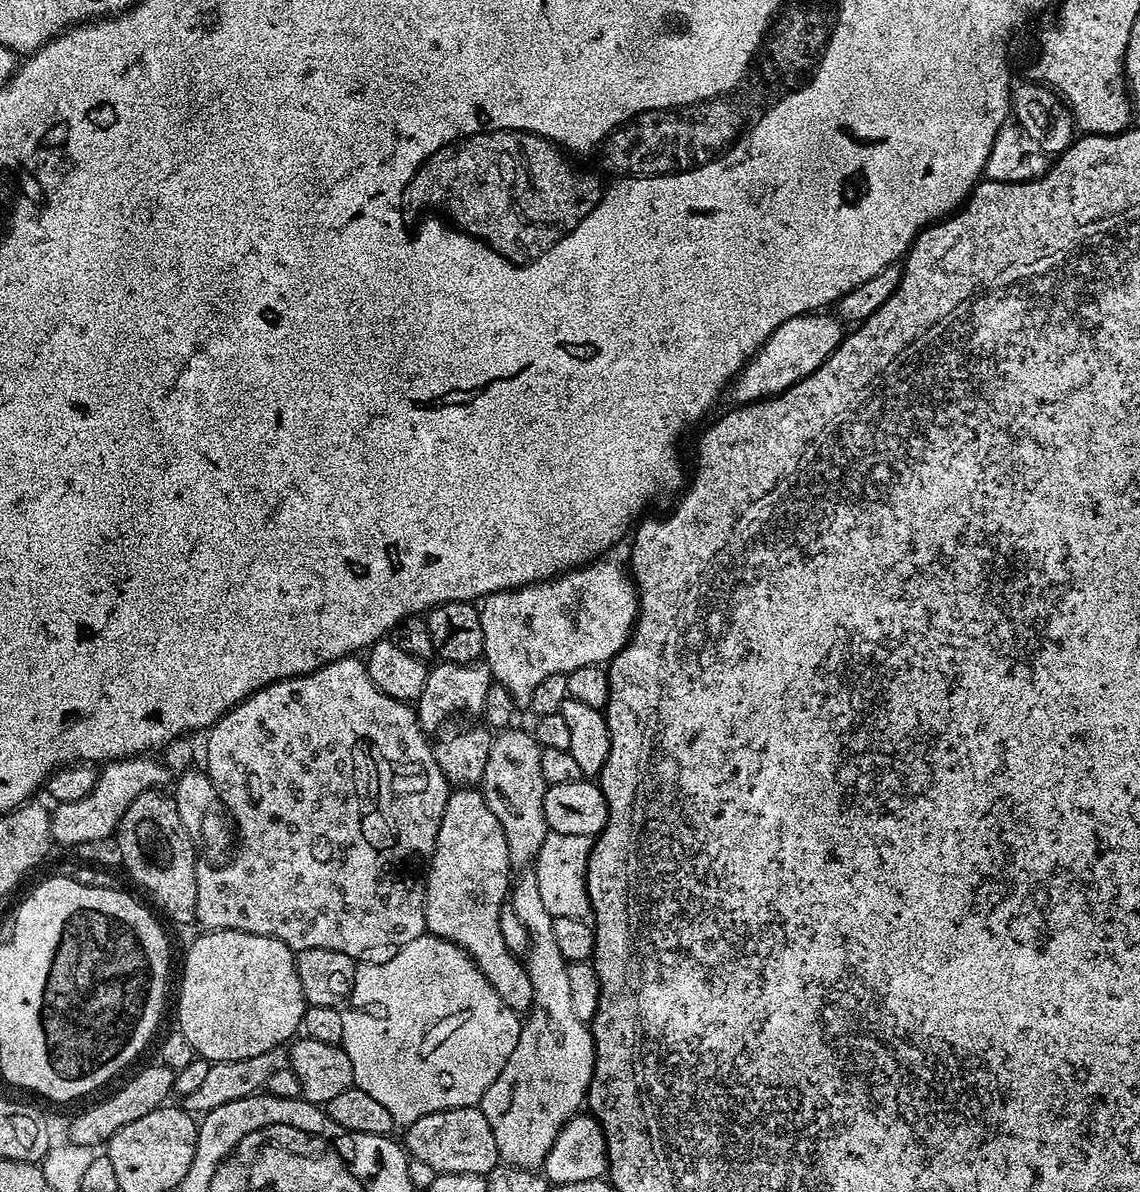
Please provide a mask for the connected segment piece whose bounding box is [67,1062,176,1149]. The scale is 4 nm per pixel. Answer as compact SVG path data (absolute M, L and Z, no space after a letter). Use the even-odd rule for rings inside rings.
M153 1062L149 1068L142 1069L137 1076L130 1077L113 1096L98 1101L93 1108L88 1108L81 1116L74 1117L72 1125L68 1128L67 1139L78 1146L91 1149L95 1149L96 1144L103 1145L122 1126L130 1126L130 1122L138 1122L138 1118L146 1118L146 1114L161 1107L167 1101L164 1099L173 1095L172 1083L175 1077L173 1069L165 1068L159 1062Z

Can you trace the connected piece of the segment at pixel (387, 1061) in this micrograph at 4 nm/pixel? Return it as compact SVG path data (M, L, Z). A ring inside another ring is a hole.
M431 934L419 936L414 938L414 942L395 949L389 956L392 957L382 961L381 964L361 963L357 967L354 974L354 990L348 995L348 1005L342 1011L342 1047L344 1053L350 1058L350 1066L354 1066L353 1085L366 1090L366 1094L372 1095L385 1110L390 1110L390 1118L396 1126L413 1124L426 1114L434 1114L442 1110L477 1107L482 1094L490 1090L490 1082L494 1082L494 1078L502 1074L502 1066L510 1062L510 1054L514 1054L514 1046L518 1046L521 1017L514 1010L510 1010L510 1006L506 1006L502 998L498 998L498 990L492 988L492 983L482 974L482 970L478 970L473 960L457 944L443 940L440 936Z

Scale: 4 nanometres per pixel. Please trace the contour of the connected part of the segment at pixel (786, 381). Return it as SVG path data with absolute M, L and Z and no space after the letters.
M824 310L805 312L798 318L790 318L766 338L766 342L748 359L732 384L737 405L755 404L757 400L768 400L794 386L802 378L814 374L830 354L843 342L846 328L835 315L827 316Z

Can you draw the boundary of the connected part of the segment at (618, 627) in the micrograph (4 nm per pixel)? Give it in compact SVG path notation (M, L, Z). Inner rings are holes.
M597 558L590 564L582 564L578 568L573 568L570 572L562 572L558 576L553 576L551 580L539 580L537 584L528 584L525 588L513 588L507 592L495 592L485 596L479 605L480 617L482 618L482 634L484 635L483 659L492 671L493 681L506 686L506 690L512 695L517 705L528 705L534 686L538 686L538 682L542 682L542 678L550 678L550 674L558 674L559 672L567 674L578 670L578 666L590 666L591 664L607 665L608 661L614 659L622 651L625 644L628 643L638 611L636 585L633 584L631 575L626 571L625 565L623 568L618 561L608 559L612 558Z

